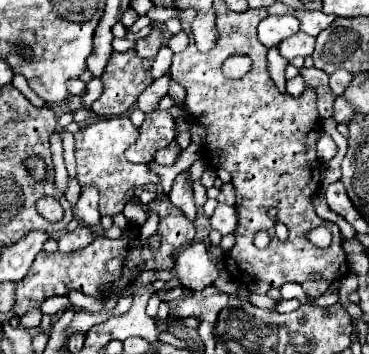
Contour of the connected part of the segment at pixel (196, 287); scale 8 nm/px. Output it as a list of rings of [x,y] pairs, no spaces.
[[[192,242],[176,258],[174,270],[143,271],[136,286],[145,287],[156,280],[178,278],[190,292],[202,292],[218,278],[218,268],[208,256],[208,242]]]

